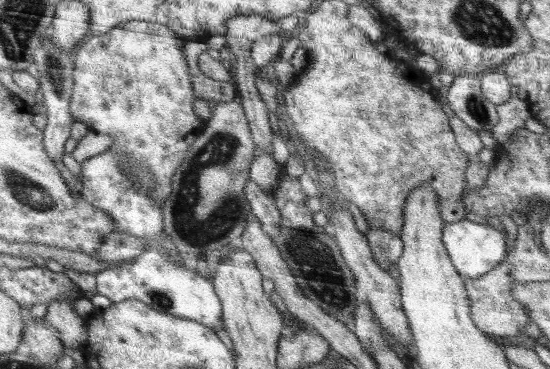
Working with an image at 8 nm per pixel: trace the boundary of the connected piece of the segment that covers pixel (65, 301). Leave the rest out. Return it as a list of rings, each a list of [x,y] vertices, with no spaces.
[[[58,298],[46,305],[45,322],[57,329],[64,347],[81,349],[88,339],[87,319],[82,318],[72,310],[75,298]]]

